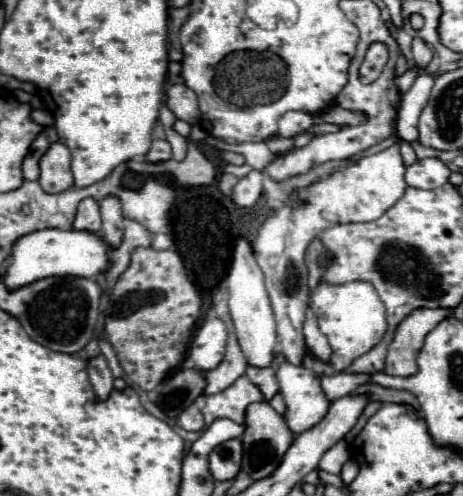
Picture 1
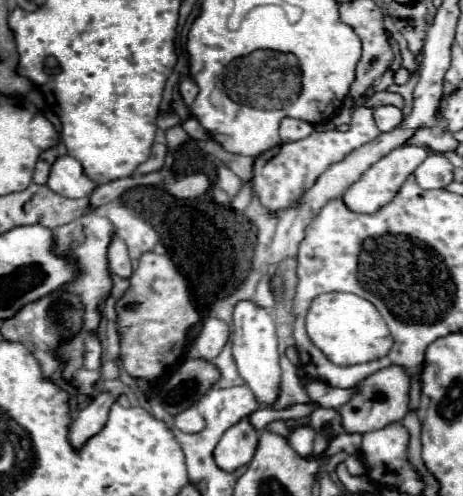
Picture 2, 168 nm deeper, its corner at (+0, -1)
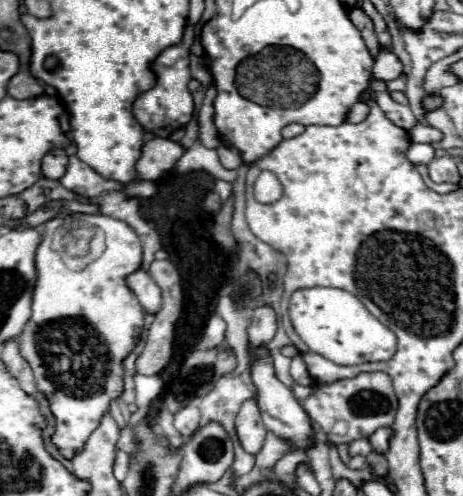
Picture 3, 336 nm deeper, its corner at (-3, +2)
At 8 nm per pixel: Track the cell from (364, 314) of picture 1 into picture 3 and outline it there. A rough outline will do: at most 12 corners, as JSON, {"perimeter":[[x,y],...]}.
{"perimeter":[[296,290],[290,318],[316,354],[390,360],[396,336],[350,292]]}

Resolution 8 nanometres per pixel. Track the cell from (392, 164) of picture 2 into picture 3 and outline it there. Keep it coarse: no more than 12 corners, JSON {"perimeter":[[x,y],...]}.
{"perimeter":[[412,142],[406,158],[412,164],[428,164],[434,158],[430,144]]}

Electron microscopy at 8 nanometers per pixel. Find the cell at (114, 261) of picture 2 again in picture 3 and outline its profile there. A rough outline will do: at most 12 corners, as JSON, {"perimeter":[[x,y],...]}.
{"perimeter":[[140,268],[126,284],[146,312],[160,308],[160,288]]}

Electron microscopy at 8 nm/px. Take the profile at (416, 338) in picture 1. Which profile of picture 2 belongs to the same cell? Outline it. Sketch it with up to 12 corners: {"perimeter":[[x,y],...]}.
{"perimeter":[[381,369],[337,407],[345,433],[369,433],[409,411],[409,375]]}

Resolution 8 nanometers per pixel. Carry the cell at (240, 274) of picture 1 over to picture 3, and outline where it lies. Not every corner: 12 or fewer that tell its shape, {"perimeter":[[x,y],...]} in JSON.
{"perimeter":[[248,346],[264,426],[312,444],[310,418],[278,380],[268,346]]}

